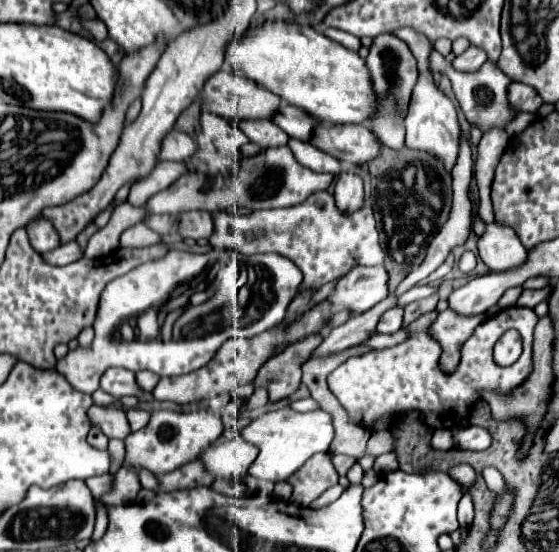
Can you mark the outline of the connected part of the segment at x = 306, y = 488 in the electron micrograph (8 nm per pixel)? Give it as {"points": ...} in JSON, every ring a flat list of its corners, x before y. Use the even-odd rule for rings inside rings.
{"points":[[328,452,314,454,300,470,296,470,296,474,288,478,288,484,292,486,290,502,304,508,310,506,310,502,324,490,338,484,338,472,332,466,332,456]]}

